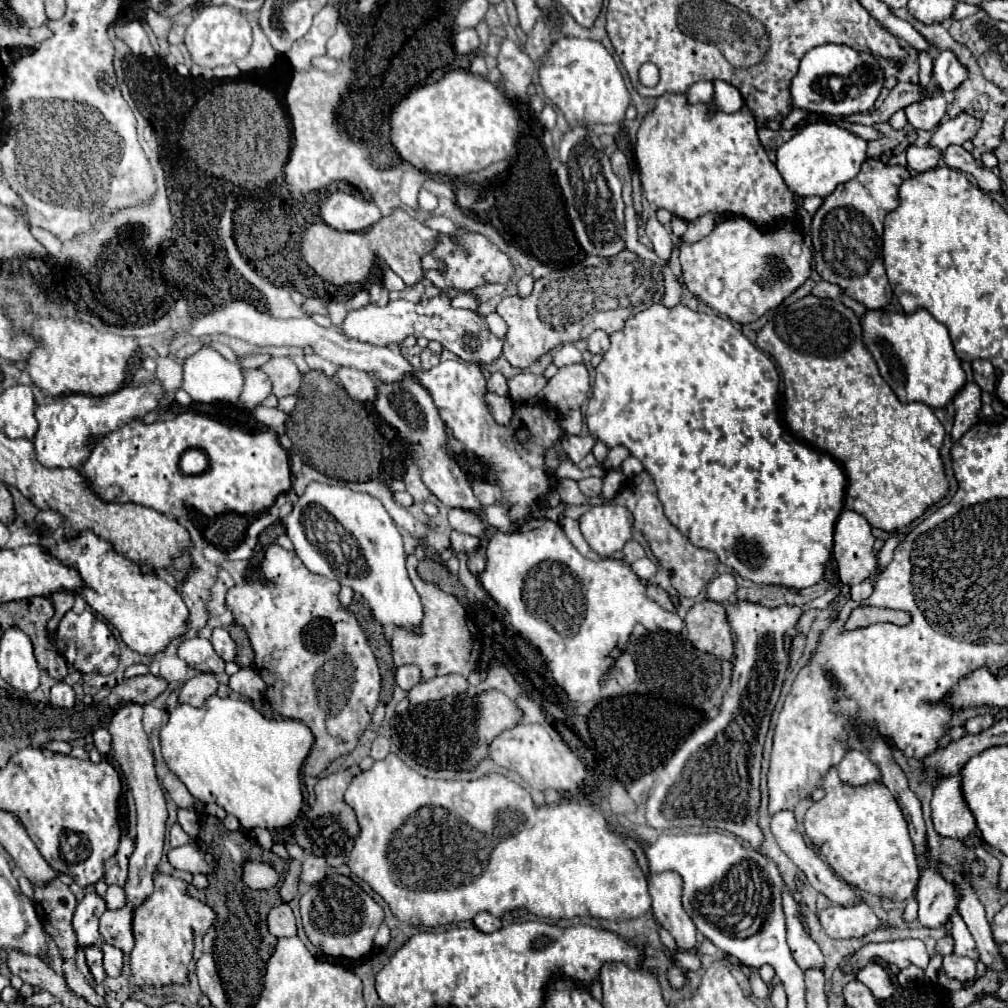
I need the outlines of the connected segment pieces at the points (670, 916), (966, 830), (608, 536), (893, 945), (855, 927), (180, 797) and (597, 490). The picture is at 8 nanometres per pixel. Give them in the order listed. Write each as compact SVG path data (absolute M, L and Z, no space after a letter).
M677 872L651 874L649 892L653 898L653 912L659 924L671 932L679 948L691 950L697 946L697 928L681 906L683 880Z
M961 776L941 778L931 800L931 810L935 830L941 836L963 840L977 828L973 814L961 796Z
M601 504L589 508L579 518L579 526L593 552L599 556L611 556L631 540L633 514L625 506Z
M893 940L883 944L865 944L857 952L851 954L849 962L843 964L843 972L851 972L853 976L865 968L865 964L881 960L883 964L895 964L901 970L907 966L919 966L927 968L929 954L925 950L925 944L921 940Z
M867 904L855 906L829 906L817 914L823 930L831 938L861 938L879 928L883 922L873 914Z
M167 772L165 778L163 778L163 788L171 794L173 802L179 806L179 808L185 808L185 810L195 810L195 804L197 800L189 794L187 786L173 774L173 772Z
M583 478L581 482L579 482L579 490L585 494L585 496L597 496L597 494L601 494L601 484L603 484L603 480L601 478Z

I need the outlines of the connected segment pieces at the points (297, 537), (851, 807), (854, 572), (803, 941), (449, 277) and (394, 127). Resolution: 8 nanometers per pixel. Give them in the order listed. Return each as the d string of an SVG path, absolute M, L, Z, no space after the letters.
M313 482L307 488L307 492L295 502L293 512L285 518L285 526L287 526L287 536L291 538L297 556L303 560L303 564L311 572L327 576L331 580L337 578L339 584L349 586L353 588L353 592L361 594L371 606L373 620L381 624L383 628L395 626L395 628L419 632L421 620L423 620L423 604L405 570L403 540L391 516L387 514L387 510L377 498L353 492L347 486L329 486L329 484Z
M837 766L829 768L823 782L825 798L815 802L805 816L805 830L819 846L823 860L853 886L881 896L907 900L919 880L913 840L897 800L881 782L851 786L839 780Z
M843 510L835 526L833 556L843 584L859 584L877 568L877 556L869 552L869 524L861 514Z
M787 888L783 890L783 908L785 908L785 916L787 916L787 944L793 952L795 962L799 964L801 970L817 968L817 970L823 972L823 968L825 968L823 954L821 954L819 946L805 932L797 904L791 898L791 892Z
M457 232L455 240L441 234L441 240L437 242L437 246L431 254L445 260L445 264L447 264L445 272L439 272L439 270L429 270L427 272L427 280L431 280L441 290L445 290L445 288L473 290L473 288L477 288L481 284L487 284L487 282L507 282L511 278L511 274L515 272L515 266L511 264L509 256L499 252L499 248L495 244L491 244L481 234Z
M451 70L435 84L409 92L389 116L389 140L399 156L429 174L479 172L511 156L521 138L515 108L487 78Z

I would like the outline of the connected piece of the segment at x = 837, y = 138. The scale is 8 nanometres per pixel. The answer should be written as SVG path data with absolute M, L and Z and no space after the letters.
M809 124L789 142L777 150L777 170L789 190L797 196L829 196L839 184L855 178L861 164L867 160L867 140L837 126L837 124Z

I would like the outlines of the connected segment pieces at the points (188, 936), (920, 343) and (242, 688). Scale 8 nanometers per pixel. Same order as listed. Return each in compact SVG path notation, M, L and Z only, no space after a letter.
M155 872L155 890L141 906L133 912L133 936L137 948L129 954L131 976L129 982L139 988L147 986L167 986L167 984L187 984L189 962L193 958L193 940L197 934L207 934L215 922L215 912L211 906L197 898L191 898L185 890L185 882L171 876Z
M869 310L863 318L863 340L871 350L881 376L901 402L923 402L931 408L945 408L965 386L965 372L957 358L949 332L927 310L913 314Z
M247 668L247 670L239 670L229 678L229 688L251 700L261 700L265 692L265 682L253 668Z

